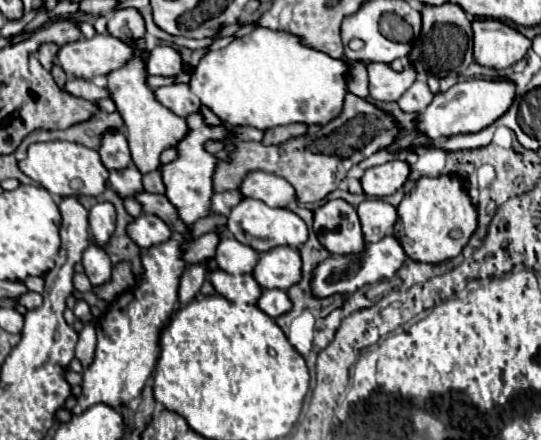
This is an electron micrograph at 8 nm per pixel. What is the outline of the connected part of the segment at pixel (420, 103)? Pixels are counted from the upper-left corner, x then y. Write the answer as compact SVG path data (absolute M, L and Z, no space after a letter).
M417 82L399 98L397 104L403 112L411 114L411 112L423 112L423 108L431 104L431 100L433 100L433 94L429 86L425 82Z

